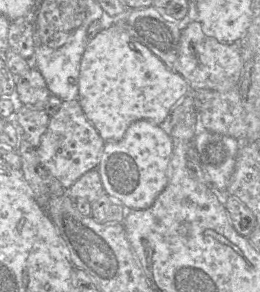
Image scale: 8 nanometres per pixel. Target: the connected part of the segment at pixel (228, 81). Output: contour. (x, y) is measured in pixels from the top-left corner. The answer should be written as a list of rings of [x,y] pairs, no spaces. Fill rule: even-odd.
[[[186,17],[186,23],[181,26],[177,72],[189,83],[191,91],[204,90],[204,89],[228,91],[236,87],[238,88],[238,83],[239,83],[240,76],[241,76],[241,55],[240,55],[239,45],[238,44],[226,44],[226,43],[218,41],[214,37],[206,35],[205,32],[203,31],[201,23],[198,20],[190,21],[190,20],[187,20],[187,17]]]

